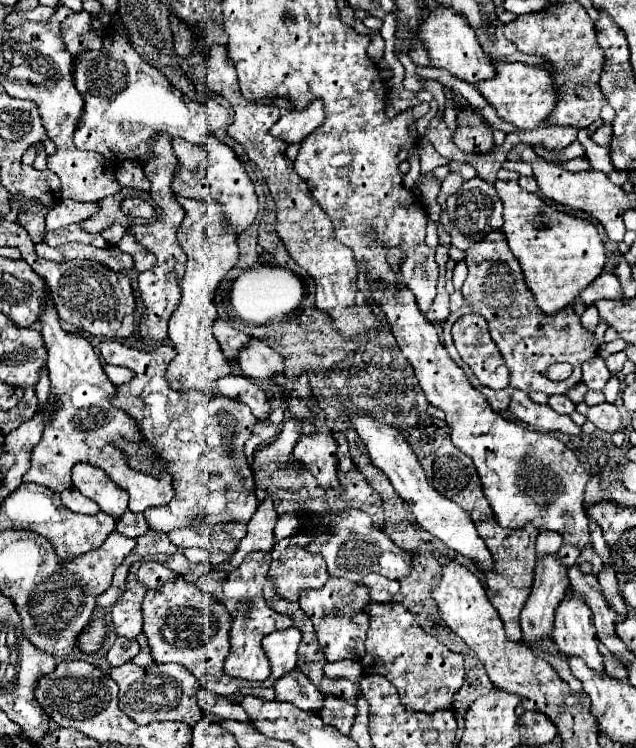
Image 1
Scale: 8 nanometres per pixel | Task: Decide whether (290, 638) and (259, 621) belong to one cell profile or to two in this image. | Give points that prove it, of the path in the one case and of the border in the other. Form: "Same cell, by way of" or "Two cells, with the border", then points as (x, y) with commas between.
Two cells, with the border (257, 684), (268, 679), (271, 674), (270, 661), (262, 646), (263, 639), (275, 631), (290, 629), (293, 626)

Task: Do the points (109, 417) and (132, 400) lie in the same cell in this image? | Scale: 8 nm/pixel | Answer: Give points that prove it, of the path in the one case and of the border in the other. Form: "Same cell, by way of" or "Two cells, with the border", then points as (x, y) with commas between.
Two cells, with the border (116, 386), (115, 394), (110, 398), (110, 402), (113, 404), (113, 407), (127, 413), (139, 430)

